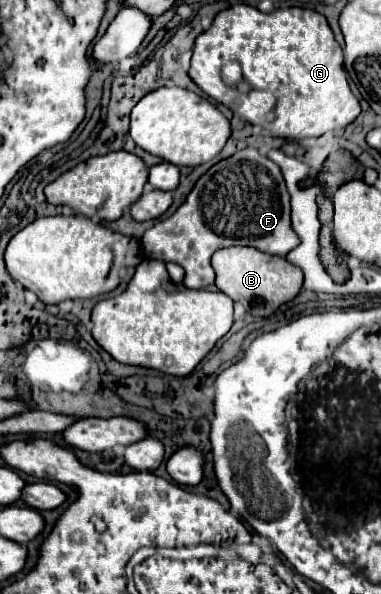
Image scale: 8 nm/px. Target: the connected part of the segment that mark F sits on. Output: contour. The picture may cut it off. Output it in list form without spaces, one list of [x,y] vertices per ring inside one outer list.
[[[248,147],[216,165],[196,181],[194,189],[174,215],[148,229],[140,241],[146,259],[182,265],[186,271],[184,285],[190,289],[204,289],[214,283],[210,257],[216,249],[246,245],[268,255],[284,257],[300,243],[290,225],[290,195],[274,161],[258,149]]]

